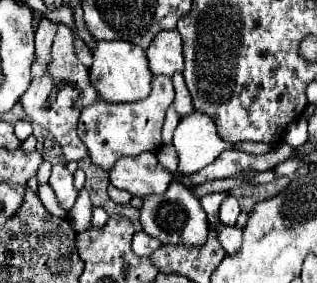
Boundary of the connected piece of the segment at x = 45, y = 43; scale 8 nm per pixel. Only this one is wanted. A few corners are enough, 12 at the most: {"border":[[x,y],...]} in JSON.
{"border":[[47,17],[35,33],[35,55],[47,65],[57,23]]}

